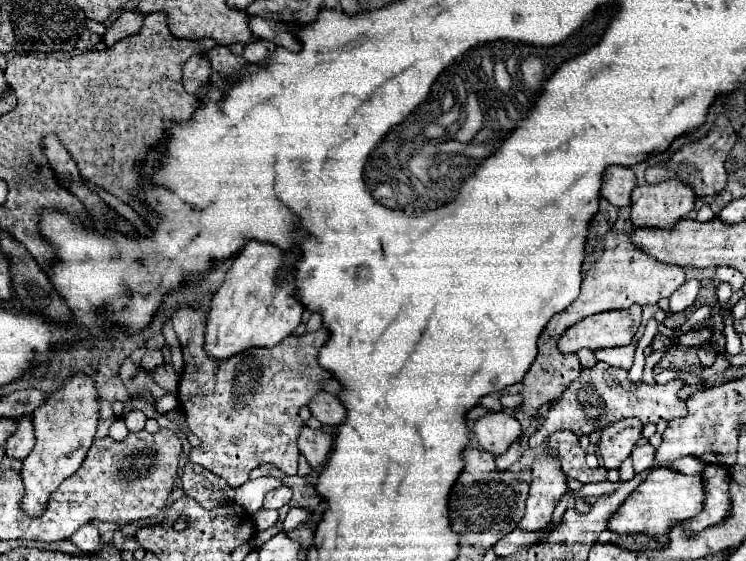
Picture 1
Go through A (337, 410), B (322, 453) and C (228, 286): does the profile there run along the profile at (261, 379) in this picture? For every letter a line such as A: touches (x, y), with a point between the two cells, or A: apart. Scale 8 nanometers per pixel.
A: touches (314, 398)
B: touches (298, 434)
C: touches (236, 352)

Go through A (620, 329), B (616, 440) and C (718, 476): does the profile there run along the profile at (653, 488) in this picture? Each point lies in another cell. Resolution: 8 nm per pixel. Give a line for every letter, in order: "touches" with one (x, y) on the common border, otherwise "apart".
A: apart
B: apart
C: touches (703, 501)

